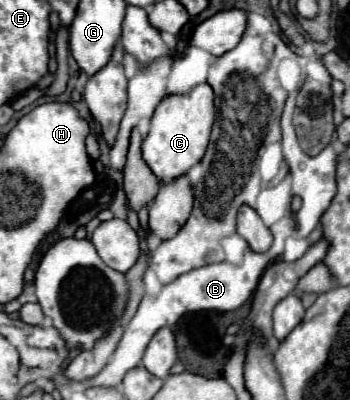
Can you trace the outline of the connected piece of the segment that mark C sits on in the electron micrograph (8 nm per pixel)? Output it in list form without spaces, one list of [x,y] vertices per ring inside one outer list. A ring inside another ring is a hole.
[[[198,84],[188,94],[170,94],[160,100],[154,110],[148,138],[142,144],[142,154],[152,172],[170,182],[198,164],[208,146],[210,130],[214,124],[214,92],[210,84]]]

